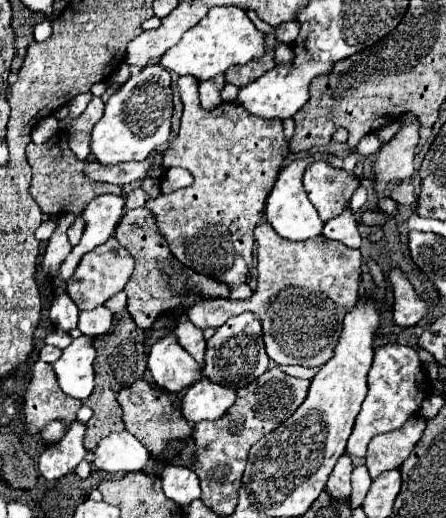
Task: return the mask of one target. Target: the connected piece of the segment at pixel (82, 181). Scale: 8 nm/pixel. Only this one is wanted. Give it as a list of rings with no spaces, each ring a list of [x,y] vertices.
[[[58,130],[50,140],[44,144],[34,144],[30,142],[26,146],[26,158],[28,164],[32,166],[32,186],[30,194],[32,198],[40,204],[44,214],[56,216],[62,212],[72,212],[72,214],[82,214],[88,202],[94,196],[100,194],[122,194],[122,186],[108,184],[108,182],[94,182],[84,174],[86,162],[88,160],[78,160],[76,154],[68,148],[68,134],[66,130]]]

